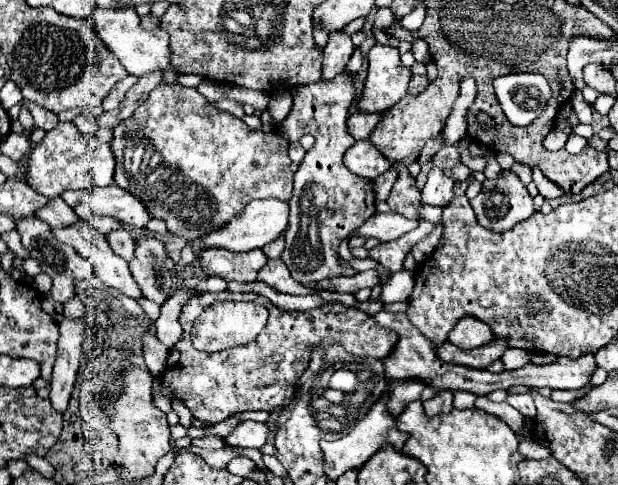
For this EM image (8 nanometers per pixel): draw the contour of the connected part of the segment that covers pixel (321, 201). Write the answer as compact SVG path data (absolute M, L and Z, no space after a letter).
M342 72L338 78L296 86L290 92L294 96L294 104L286 122L282 122L280 134L289 143L298 142L304 134L312 134L316 144L306 152L298 172L294 174L294 194L290 198L290 222L284 234L286 248L282 252L282 260L292 278L302 284L318 284L334 276L352 276L356 272L340 260L338 246L346 236L350 236L354 226L360 226L376 212L372 182L358 178L354 172L346 170L346 164L342 162L346 150L356 142L346 130L348 108L354 102L356 92L354 76L350 72Z

